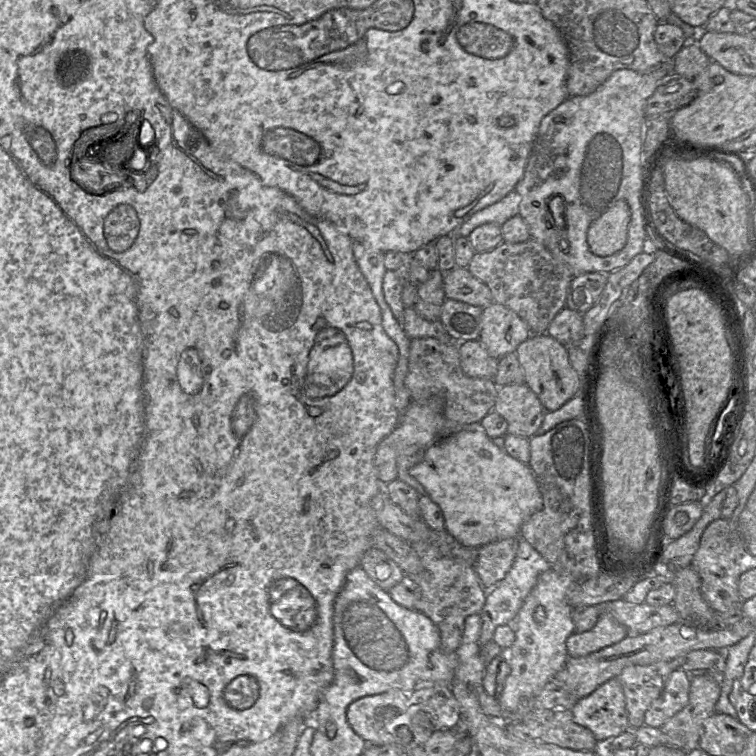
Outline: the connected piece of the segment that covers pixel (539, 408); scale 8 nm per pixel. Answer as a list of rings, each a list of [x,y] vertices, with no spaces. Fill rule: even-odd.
[[[526,384],[499,387],[494,411],[507,421],[507,433],[526,438],[536,434],[546,412],[537,395]]]

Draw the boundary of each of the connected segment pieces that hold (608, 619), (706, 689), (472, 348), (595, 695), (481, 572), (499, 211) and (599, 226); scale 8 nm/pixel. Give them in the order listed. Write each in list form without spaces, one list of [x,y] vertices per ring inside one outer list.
[[[602,612],[595,626],[583,633],[573,632],[566,640],[569,658],[579,658],[622,641],[628,630],[610,613]]]
[[[708,672],[691,674],[687,705],[661,727],[665,746],[689,752],[698,747],[705,720],[715,712],[721,681]]]
[[[479,339],[457,344],[460,365],[467,376],[494,379],[499,359],[491,357]]]
[[[616,678],[578,700],[570,711],[574,721],[589,729],[599,744],[608,743],[630,729],[625,696]]]
[[[509,538],[477,548],[474,570],[488,590],[502,581],[510,571],[518,549],[518,538]]]
[[[516,190],[511,191],[501,200],[474,213],[458,228],[457,235],[468,237],[476,227],[485,223],[502,226],[511,217],[519,214],[521,200],[522,197]]]
[[[617,201],[590,224],[587,242],[591,252],[599,257],[608,257],[622,250],[628,239],[630,221],[628,203]]]

